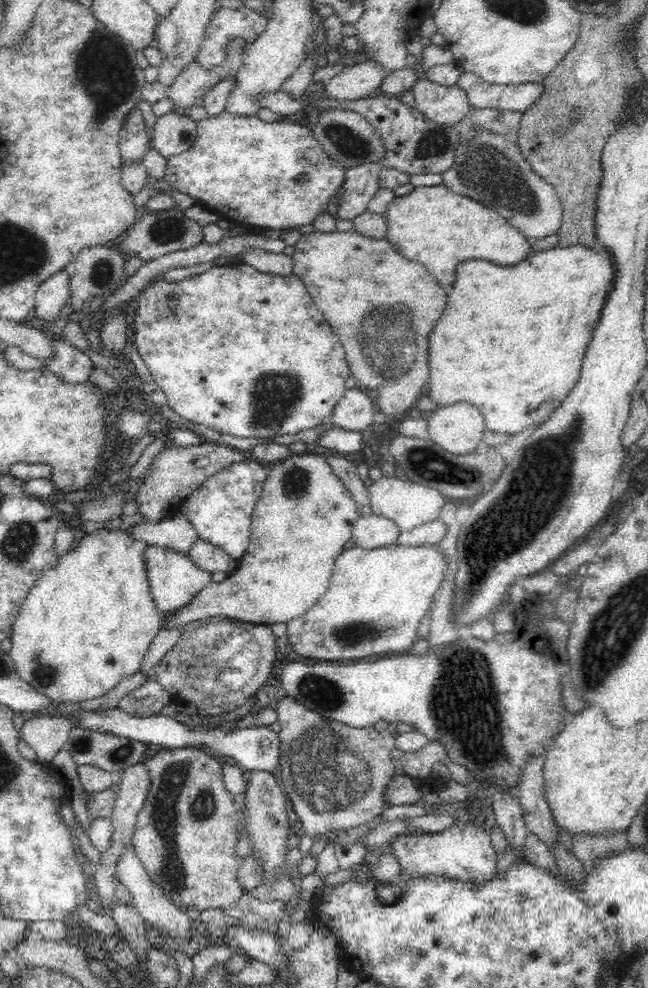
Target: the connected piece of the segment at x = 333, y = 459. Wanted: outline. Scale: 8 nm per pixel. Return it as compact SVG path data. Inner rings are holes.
M324 456L328 468L338 477L339 482L347 488L356 504L358 517L366 517L372 514L369 502L369 490L364 487L362 480L356 473L356 467L350 461L337 456Z

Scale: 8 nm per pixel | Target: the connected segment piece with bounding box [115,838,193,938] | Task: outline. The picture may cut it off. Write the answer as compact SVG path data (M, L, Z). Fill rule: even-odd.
M128 840L124 844L124 850L116 862L115 874L120 879L120 882L128 888L133 896L133 904L137 913L145 919L145 922L155 928L163 931L164 935L176 938L186 938L192 932L192 923L190 923L190 916L180 906L166 894L162 888L157 886L146 872L144 865L140 862L136 854L133 842Z

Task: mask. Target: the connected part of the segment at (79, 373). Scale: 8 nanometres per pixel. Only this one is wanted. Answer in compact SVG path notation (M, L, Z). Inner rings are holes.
M59 334L52 338L51 343L55 350L55 357L46 368L56 377L60 377L60 381L64 384L84 383L88 373L85 354L61 338Z

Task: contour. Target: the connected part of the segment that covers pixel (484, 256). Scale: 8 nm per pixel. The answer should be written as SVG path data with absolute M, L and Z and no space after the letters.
M421 186L411 192L395 197L388 204L384 216L387 222L387 230L384 238L396 250L410 260L416 260L432 277L440 284L452 284L454 282L454 270L456 265L464 260L487 260L497 265L507 267L522 262L532 253L532 241L529 241L516 227L487 206L472 200L471 198L454 194L447 186Z

